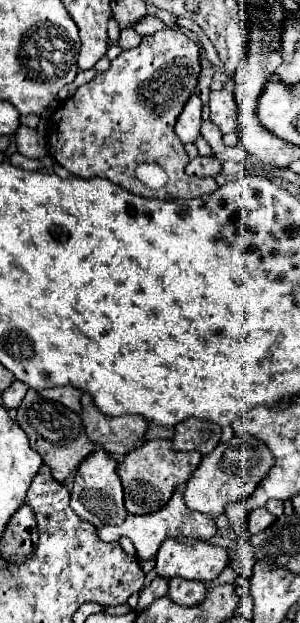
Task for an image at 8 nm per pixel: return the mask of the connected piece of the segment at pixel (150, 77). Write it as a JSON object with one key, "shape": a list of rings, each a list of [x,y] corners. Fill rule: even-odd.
{"shape":[[[165,28],[153,36],[143,36],[141,44],[137,48],[125,50],[121,56],[117,56],[111,62],[111,68],[105,72],[97,72],[91,82],[77,88],[75,96],[61,102],[57,110],[47,120],[47,148],[49,154],[71,174],[79,178],[107,178],[115,182],[117,186],[129,190],[131,194],[139,194],[145,198],[161,198],[161,200],[173,200],[173,198],[197,198],[203,194],[215,192],[219,186],[213,178],[193,178],[185,174],[185,166],[189,162],[189,156],[173,132],[175,120],[179,112],[183,110],[185,102],[195,90],[195,84],[199,80],[199,44],[185,36],[179,28]],[[141,162],[159,164],[167,172],[167,184],[161,190],[151,190],[143,186],[137,176],[135,168]]]}

